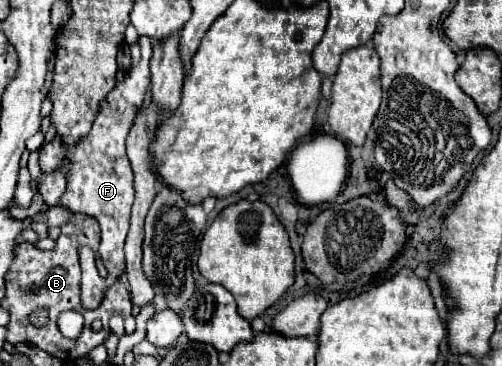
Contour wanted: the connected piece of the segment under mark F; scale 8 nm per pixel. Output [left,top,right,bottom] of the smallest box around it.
[41,38,153,282]

